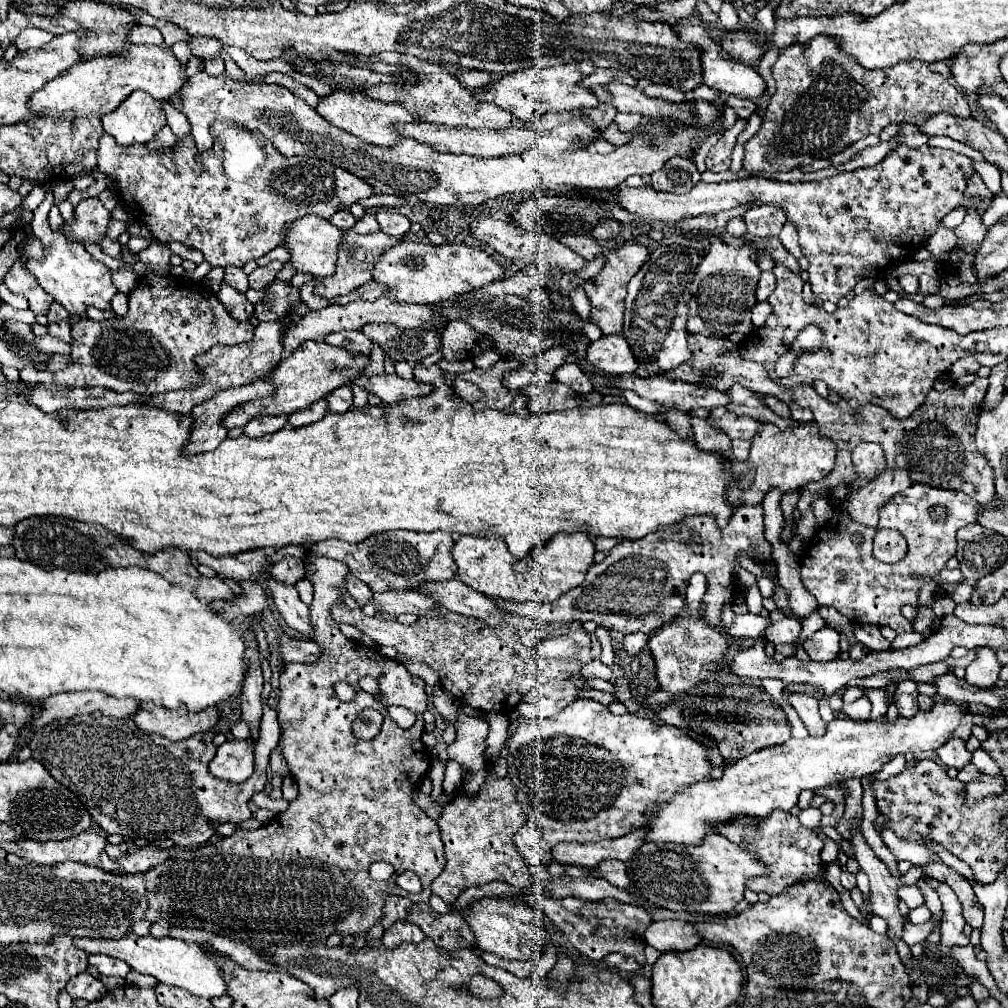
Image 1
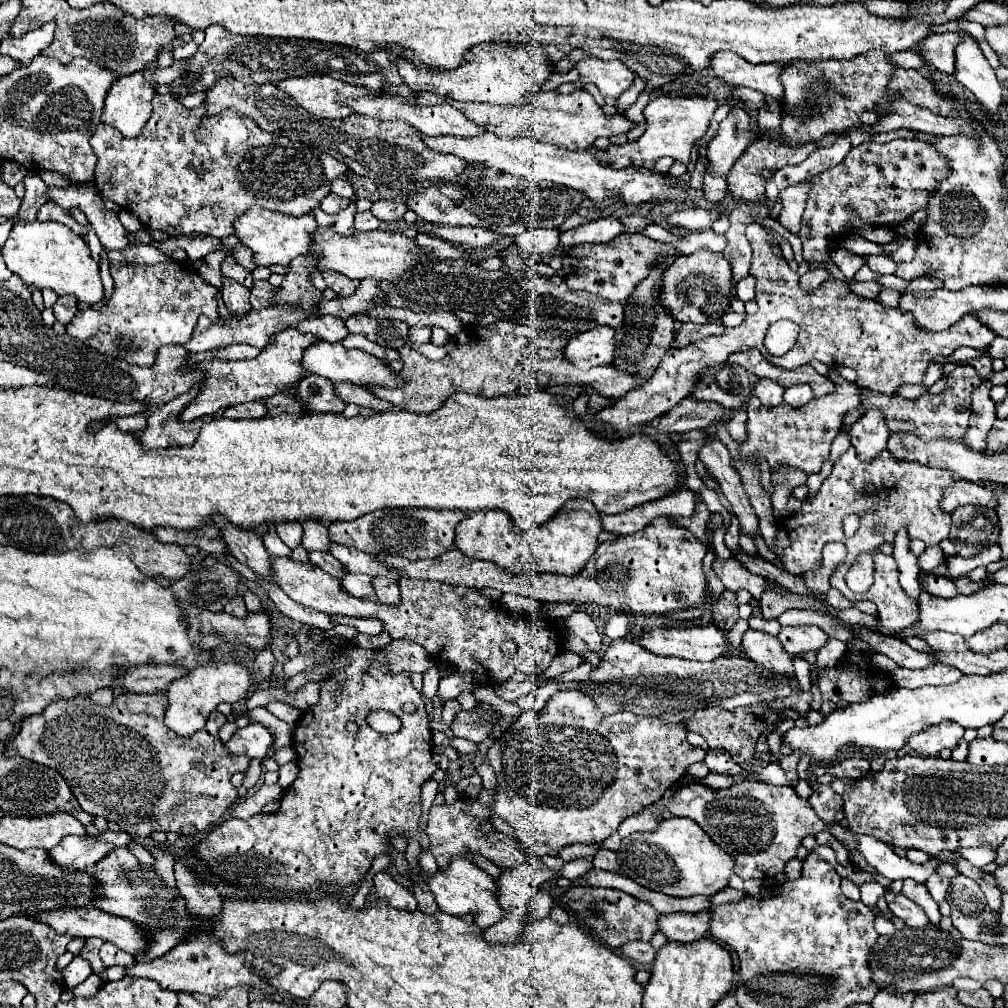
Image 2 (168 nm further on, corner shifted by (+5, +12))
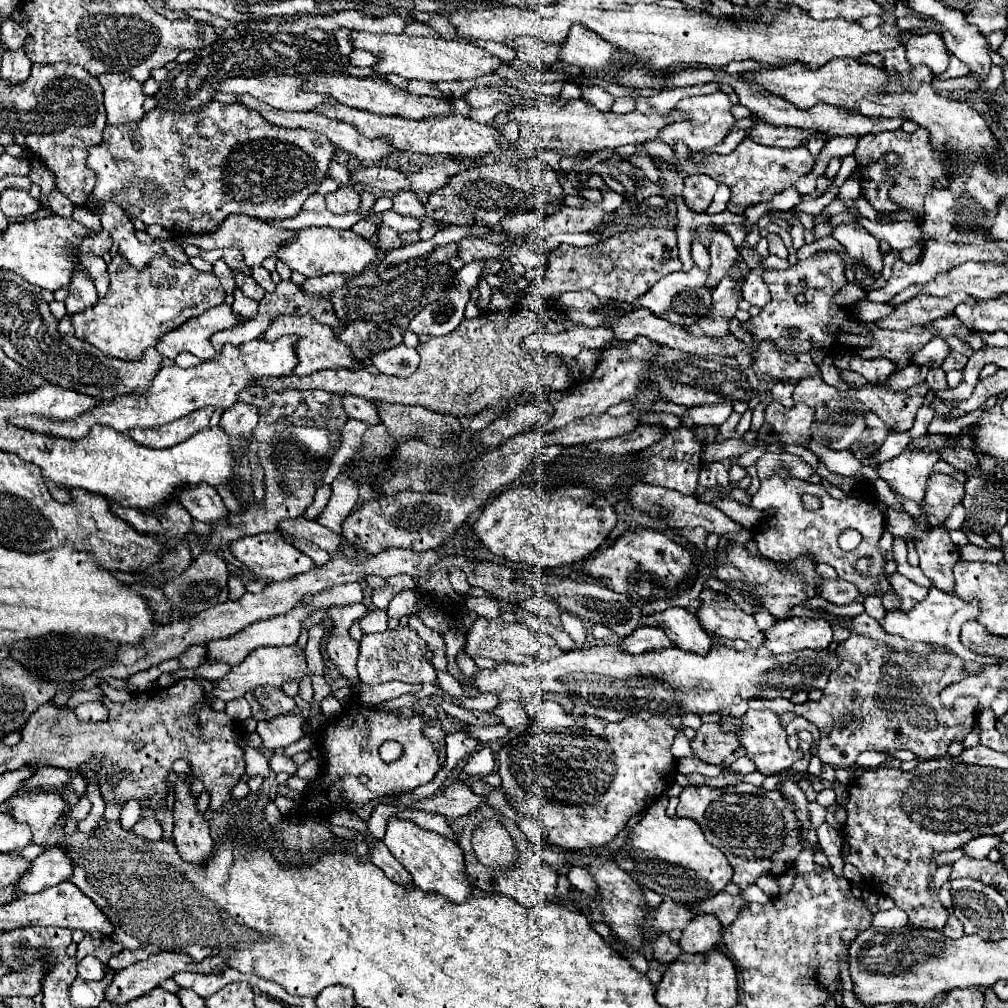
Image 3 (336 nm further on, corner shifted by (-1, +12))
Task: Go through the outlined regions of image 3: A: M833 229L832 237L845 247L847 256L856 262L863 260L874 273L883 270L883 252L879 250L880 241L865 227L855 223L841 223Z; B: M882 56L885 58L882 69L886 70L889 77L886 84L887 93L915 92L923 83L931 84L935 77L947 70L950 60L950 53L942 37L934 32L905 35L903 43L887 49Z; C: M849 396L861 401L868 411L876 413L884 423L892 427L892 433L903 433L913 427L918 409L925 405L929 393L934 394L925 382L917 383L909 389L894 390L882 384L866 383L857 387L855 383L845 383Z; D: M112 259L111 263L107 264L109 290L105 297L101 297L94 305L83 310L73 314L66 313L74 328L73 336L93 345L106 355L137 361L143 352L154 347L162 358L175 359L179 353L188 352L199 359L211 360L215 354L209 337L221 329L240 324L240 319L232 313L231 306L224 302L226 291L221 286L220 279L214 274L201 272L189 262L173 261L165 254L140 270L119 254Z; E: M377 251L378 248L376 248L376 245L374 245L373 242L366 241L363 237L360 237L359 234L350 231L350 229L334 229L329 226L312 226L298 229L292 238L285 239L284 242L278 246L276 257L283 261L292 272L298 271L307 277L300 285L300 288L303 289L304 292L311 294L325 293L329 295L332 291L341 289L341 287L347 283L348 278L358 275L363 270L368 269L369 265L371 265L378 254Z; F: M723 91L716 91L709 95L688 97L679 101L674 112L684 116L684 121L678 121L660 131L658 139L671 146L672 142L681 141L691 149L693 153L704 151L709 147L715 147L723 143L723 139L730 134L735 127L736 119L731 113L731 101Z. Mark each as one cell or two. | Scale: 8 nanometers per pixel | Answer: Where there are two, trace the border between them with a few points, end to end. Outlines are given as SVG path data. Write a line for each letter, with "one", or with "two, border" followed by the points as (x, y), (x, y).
A: one
B: two, border (903, 43), (906, 61), (914, 66), (924, 64), (936, 76)
C: one
D: two, border (223, 303), (209, 307), (202, 313), (171, 328), (155, 342), (154, 347)
E: two, border (348, 277), (341, 273), (328, 273), (307, 278)
F: one

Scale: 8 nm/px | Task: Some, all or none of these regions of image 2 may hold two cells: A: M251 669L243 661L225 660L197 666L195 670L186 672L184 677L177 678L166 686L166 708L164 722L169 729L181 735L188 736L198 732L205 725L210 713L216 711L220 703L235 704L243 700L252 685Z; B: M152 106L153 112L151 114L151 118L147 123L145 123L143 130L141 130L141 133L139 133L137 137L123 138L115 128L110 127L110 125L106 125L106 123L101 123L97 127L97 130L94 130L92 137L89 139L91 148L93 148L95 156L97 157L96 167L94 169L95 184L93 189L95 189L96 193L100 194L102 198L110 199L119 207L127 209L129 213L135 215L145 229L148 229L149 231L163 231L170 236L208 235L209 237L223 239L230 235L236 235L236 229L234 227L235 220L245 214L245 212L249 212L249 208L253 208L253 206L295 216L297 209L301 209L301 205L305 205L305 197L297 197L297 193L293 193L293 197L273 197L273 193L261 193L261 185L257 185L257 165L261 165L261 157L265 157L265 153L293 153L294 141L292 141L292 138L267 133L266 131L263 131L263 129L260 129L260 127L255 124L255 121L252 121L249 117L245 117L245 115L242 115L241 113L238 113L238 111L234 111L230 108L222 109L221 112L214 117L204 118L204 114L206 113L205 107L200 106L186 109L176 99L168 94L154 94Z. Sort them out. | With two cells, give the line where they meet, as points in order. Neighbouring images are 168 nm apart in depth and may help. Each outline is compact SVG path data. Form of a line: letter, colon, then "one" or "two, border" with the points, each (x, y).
A: one
B: one

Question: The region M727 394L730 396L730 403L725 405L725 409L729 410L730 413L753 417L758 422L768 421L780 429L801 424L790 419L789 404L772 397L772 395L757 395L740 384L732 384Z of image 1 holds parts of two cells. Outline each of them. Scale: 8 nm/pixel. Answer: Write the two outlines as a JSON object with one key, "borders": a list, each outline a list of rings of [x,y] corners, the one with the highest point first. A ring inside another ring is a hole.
{"borders":[[[[732,384],[727,394],[730,396],[730,403],[725,405],[725,409],[729,410],[730,413],[753,417],[758,422],[768,421],[773,423],[773,425],[777,425],[780,429],[791,428],[801,424],[794,421],[794,419],[777,417],[764,403],[763,396],[750,392],[740,384]]],[[[772,395],[763,396],[764,403],[774,412],[775,415],[779,418],[788,419],[791,416],[789,404],[785,401],[781,401]]]]}

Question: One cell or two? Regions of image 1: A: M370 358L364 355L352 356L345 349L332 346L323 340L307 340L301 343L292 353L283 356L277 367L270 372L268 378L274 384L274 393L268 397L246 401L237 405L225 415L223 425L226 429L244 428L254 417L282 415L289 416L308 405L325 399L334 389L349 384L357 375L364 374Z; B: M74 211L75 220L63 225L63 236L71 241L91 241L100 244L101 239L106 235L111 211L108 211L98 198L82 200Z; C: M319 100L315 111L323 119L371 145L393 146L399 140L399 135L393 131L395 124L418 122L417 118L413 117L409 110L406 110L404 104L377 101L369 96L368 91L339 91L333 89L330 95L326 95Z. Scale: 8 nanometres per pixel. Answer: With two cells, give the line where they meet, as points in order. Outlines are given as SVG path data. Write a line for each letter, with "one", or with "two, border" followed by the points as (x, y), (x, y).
A: one
B: one
C: one

